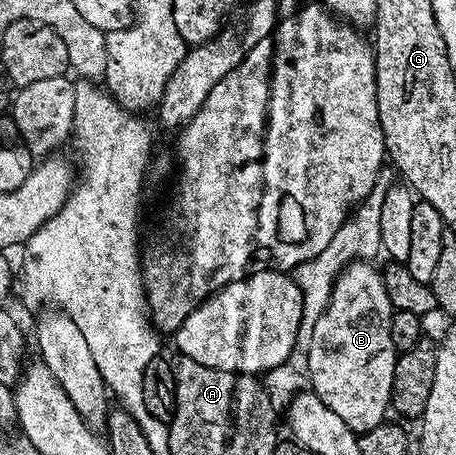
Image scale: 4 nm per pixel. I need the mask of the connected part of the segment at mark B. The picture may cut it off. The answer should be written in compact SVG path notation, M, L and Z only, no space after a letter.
M352 261L339 274L331 291L331 299L323 315L319 315L315 331L311 331L311 347L307 355L312 392L316 393L320 401L327 403L327 407L331 407L331 411L335 411L335 415L339 415L339 419L343 419L343 423L347 423L347 427L351 427L358 435L385 421L395 363L399 356L391 343L391 319L395 310L387 299L381 273L371 266L369 261Z

